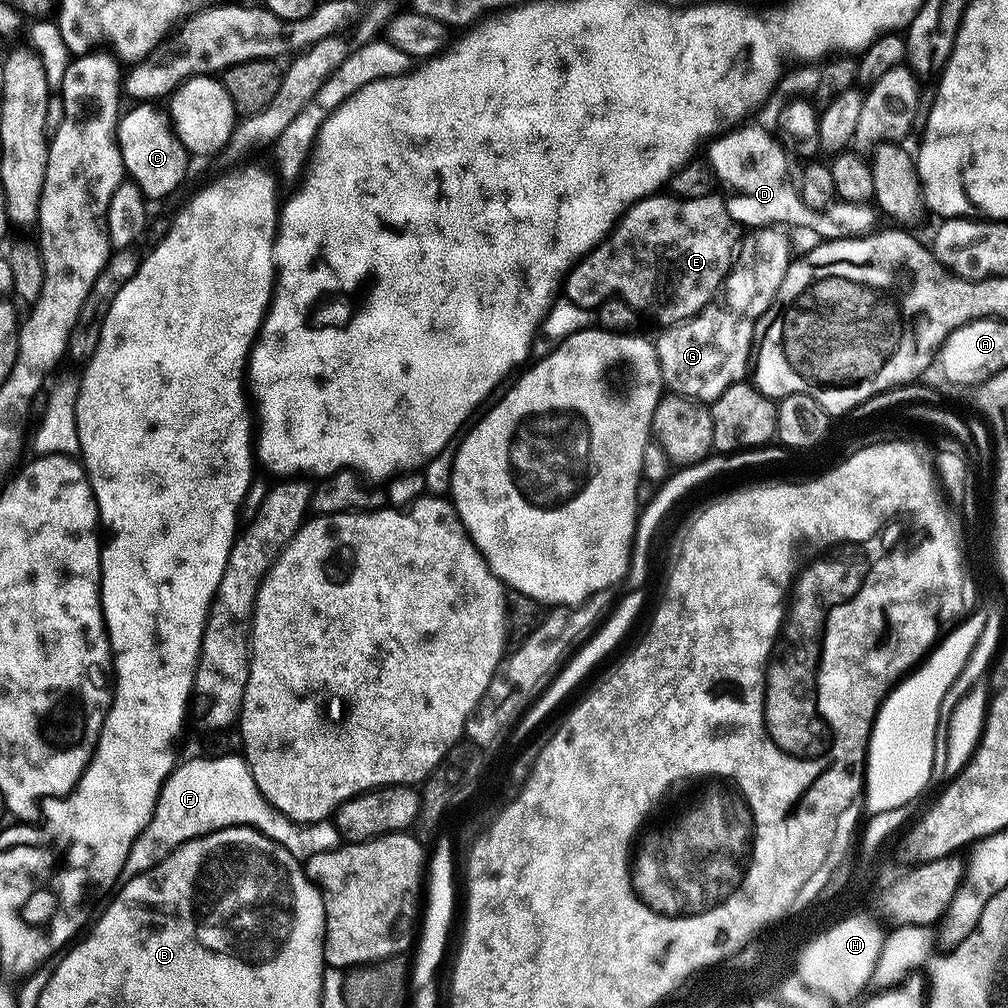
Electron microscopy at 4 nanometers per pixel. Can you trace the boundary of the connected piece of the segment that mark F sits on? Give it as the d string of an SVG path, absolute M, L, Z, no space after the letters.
M243 755L201 756L201 760L177 763L164 780L146 830L142 830L134 846L130 846L124 867L125 877L131 878L150 870L187 840L237 826L257 828L263 836L278 842L294 859L301 862L307 862L314 854L340 847L342 837L331 819L313 824L295 824L289 816L272 807L271 802L258 790L254 774L250 774Z

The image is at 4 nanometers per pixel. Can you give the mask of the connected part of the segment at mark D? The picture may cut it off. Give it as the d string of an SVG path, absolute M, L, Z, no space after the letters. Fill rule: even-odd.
M763 126L748 127L733 128L732 131L717 136L706 148L706 159L722 188L724 184L723 191L727 196L730 216L737 224L748 230L769 226L809 228L816 232L817 237L823 238L828 232L841 232L844 237L856 236L856 228L864 228L868 220L877 223L877 213L868 216L868 212L860 212L860 204L848 208L848 220L844 220L844 224L832 224L832 220L824 220L821 213L816 216L819 211L810 210L810 206L800 200L799 191L794 187L793 181L792 184L788 181L789 153L785 145Z

